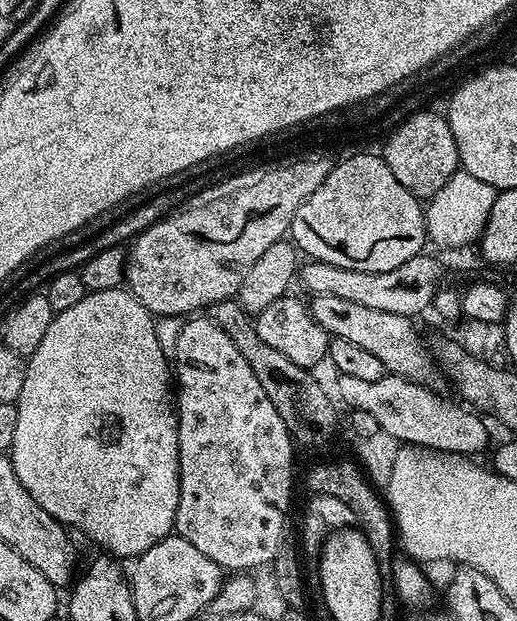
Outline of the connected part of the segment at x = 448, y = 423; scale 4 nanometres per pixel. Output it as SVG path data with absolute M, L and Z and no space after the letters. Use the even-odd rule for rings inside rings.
M342 375L339 380L339 397L347 404L348 410L366 411L377 419L377 427L380 434L392 437L395 443L406 443L411 447L422 447L444 455L475 455L487 445L487 425L482 416L476 410L463 403L456 403L454 400L445 401L437 397L424 384L416 381L406 381L403 377L392 377L384 375L376 381L357 379L353 375Z

